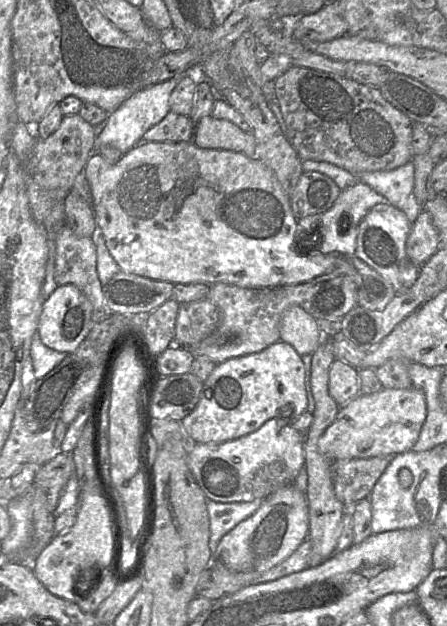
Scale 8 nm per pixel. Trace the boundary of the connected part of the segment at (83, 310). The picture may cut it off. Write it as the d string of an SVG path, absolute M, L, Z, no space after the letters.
M59 285L44 301L37 332L42 343L50 349L69 354L83 342L93 326L92 305L74 285Z

